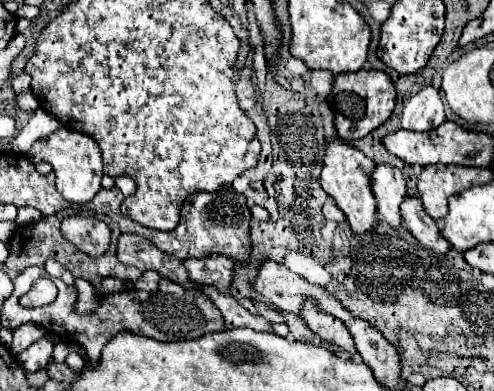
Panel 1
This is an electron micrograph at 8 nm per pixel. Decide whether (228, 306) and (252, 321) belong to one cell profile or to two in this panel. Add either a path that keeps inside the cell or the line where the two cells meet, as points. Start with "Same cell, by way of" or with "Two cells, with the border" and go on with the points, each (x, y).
Same cell, by way of (246, 315)

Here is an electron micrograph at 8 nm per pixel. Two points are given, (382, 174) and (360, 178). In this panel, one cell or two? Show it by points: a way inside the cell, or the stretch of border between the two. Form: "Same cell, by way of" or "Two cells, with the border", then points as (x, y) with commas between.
Two cells, with the border (377, 165), (370, 174), (370, 186), (372, 187), (372, 194), (376, 199), (376, 208), (379, 212), (379, 215)

